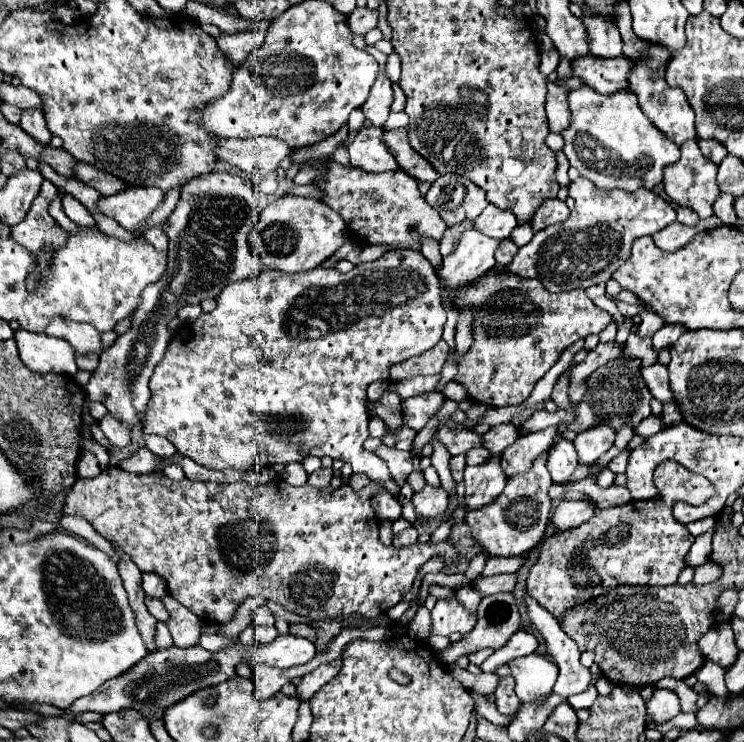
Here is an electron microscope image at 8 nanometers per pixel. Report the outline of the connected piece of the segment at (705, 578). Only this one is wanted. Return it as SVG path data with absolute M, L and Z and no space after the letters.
M707 561L705 565L697 567L695 577L693 577L693 583L697 583L697 585L713 583L713 581L717 581L721 575L723 575L723 567L717 565L717 563L713 563L713 561Z

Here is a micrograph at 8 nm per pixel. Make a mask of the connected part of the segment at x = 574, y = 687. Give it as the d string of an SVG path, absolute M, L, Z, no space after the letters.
M525 591L525 595L523 595L523 603L525 603L525 607L527 607L527 615L529 615L529 621L531 621L533 631L537 631L537 633L543 637L547 655L553 657L555 663L559 665L559 679L557 679L557 683L555 683L555 693L561 695L563 699L567 699L567 697L573 695L573 693L585 691L585 687L587 687L589 681L591 681L591 673L589 673L589 669L585 669L585 667L579 663L579 655L581 655L581 653L579 653L579 649L577 649L577 643L575 643L573 639L569 639L569 637L563 633L563 629L559 627L557 619L555 619L553 615L549 615L549 611L545 611L545 607L541 607L531 595L527 595L527 591Z

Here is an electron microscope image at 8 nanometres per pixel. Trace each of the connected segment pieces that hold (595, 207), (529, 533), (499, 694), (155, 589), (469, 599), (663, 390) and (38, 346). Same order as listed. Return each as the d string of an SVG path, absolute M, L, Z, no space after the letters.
M577 177L569 185L569 195L575 199L569 219L537 231L527 245L519 247L519 253L509 263L509 271L539 279L551 293L605 283L629 259L631 245L637 237L655 235L677 219L675 205L645 187L637 191L607 191L585 177Z
M543 453L533 461L529 471L507 477L507 485L495 501L467 513L465 523L473 539L489 555L497 555L497 557L515 557L533 549L545 537L549 509L551 509L551 499L549 499L551 485L553 481L547 471L547 453Z
M511 675L503 677L501 683L497 685L497 689L495 689L495 705L497 705L499 713L503 713L503 715L515 715L517 713L521 701L515 695L515 679Z
M143 573L143 589L149 597L165 597L167 595L167 587L165 587L165 581L155 575L155 573Z
M463 587L456 591L457 598L466 609L476 612L478 605L482 599L479 592L473 587Z
M653 363L649 367L643 367L641 377L645 379L645 383L649 383L649 389L653 391L653 397L661 403L673 403L673 391L669 387L669 369L665 363Z
M25 329L15 331L21 361L37 373L61 373L73 377L79 369L75 363L75 349L65 339L31 333Z

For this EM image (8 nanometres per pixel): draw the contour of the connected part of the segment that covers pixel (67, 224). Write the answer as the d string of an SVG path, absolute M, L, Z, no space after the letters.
M59 191L59 195L51 201L51 205L49 205L49 213L51 213L51 217L63 227L63 229L71 229L71 231L77 231L77 225L73 223L73 221L69 221L69 217L63 213L63 209L61 209L61 197L65 195L65 191Z

